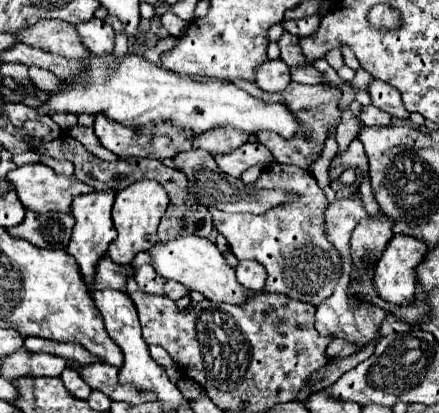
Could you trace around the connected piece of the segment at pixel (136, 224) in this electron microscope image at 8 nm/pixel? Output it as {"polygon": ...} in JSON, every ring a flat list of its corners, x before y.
{"polygon":[[143,179,123,189,113,203,111,219,117,229,117,239,109,247,109,259,117,265,129,265,137,253,153,247,157,243,157,225,165,215,167,205,169,205,169,199,163,187,159,187,159,183,151,183,149,179]]}

